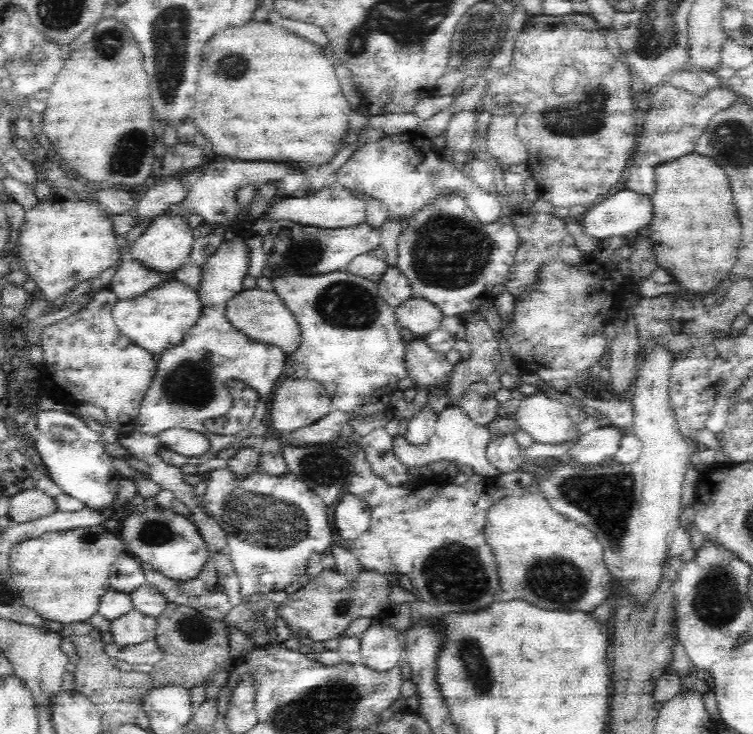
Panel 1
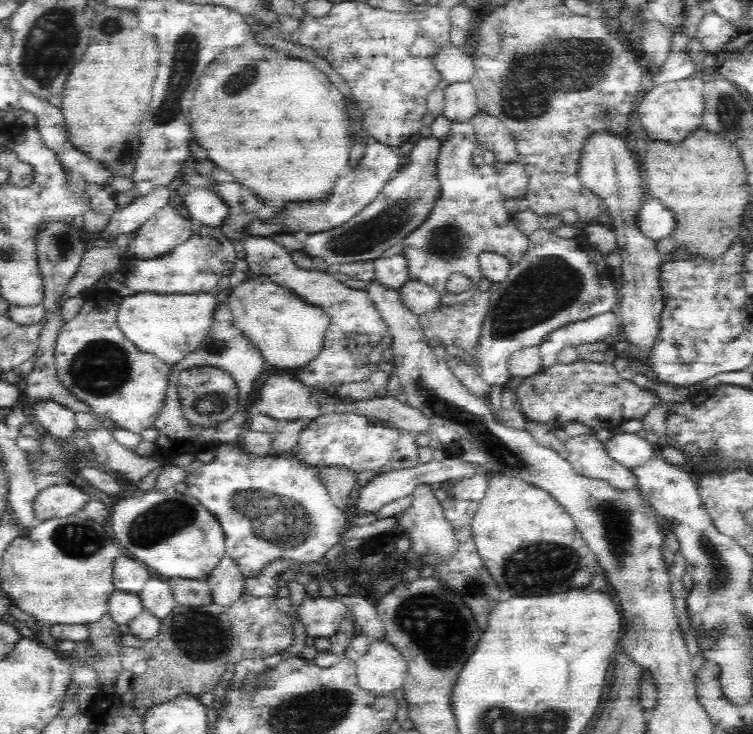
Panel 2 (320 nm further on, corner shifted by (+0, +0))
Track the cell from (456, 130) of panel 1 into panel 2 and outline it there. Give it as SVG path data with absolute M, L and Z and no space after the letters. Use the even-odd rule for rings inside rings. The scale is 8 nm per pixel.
M470 81L449 84L444 89L443 114L452 123L471 122L472 117L479 112L476 99L475 88Z

